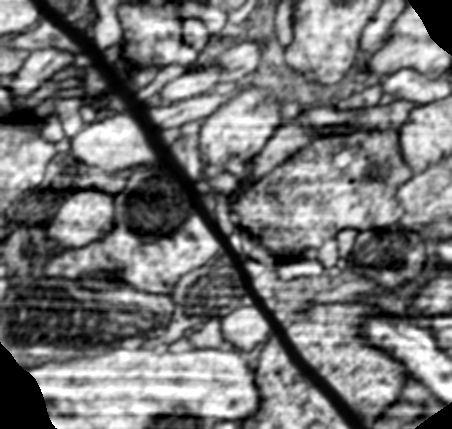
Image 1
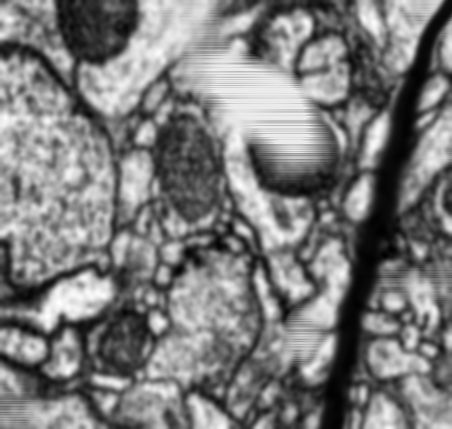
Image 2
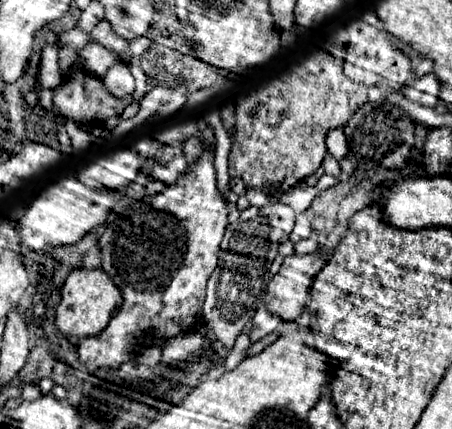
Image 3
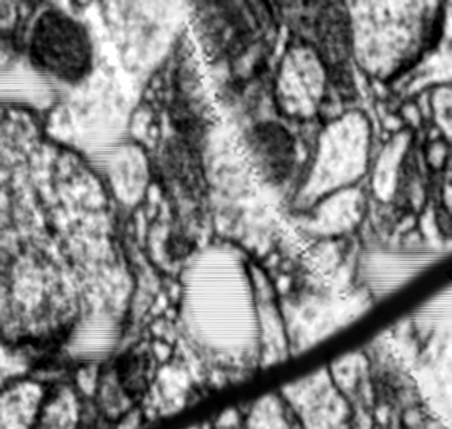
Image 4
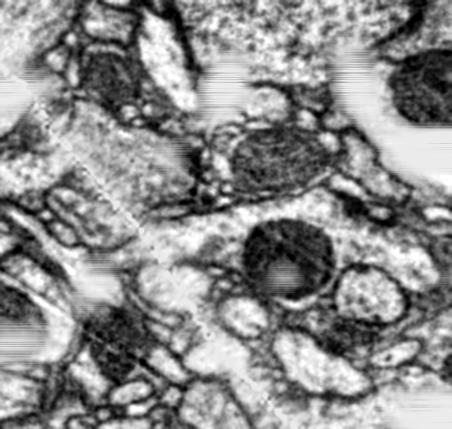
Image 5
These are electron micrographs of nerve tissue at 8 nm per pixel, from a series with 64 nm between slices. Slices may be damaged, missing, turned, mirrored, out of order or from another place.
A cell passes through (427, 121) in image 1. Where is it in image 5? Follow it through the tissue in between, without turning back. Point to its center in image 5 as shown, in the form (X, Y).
(21, 177)

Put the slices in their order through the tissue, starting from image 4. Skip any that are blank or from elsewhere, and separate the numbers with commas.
4, 1, 3, 2, 5

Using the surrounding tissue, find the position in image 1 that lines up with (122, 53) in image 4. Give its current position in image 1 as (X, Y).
(150, 392)

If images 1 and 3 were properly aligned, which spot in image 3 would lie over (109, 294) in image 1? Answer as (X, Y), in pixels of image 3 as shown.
(156, 351)

